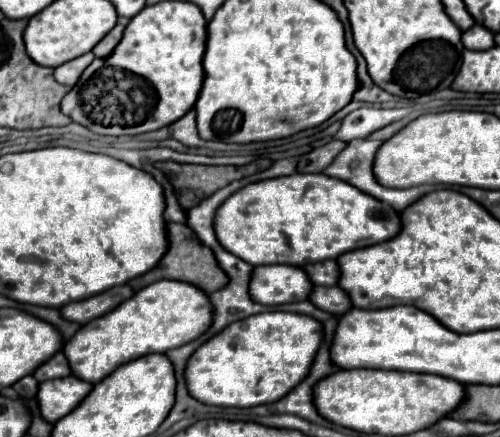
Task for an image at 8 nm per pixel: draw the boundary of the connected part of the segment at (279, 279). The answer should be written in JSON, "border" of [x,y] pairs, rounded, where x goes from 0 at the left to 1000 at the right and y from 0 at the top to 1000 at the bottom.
{"border":[[[512,609],[500,650],[504,686],[536,700],[604,691],[620,682],[628,650],[608,613]]]}

